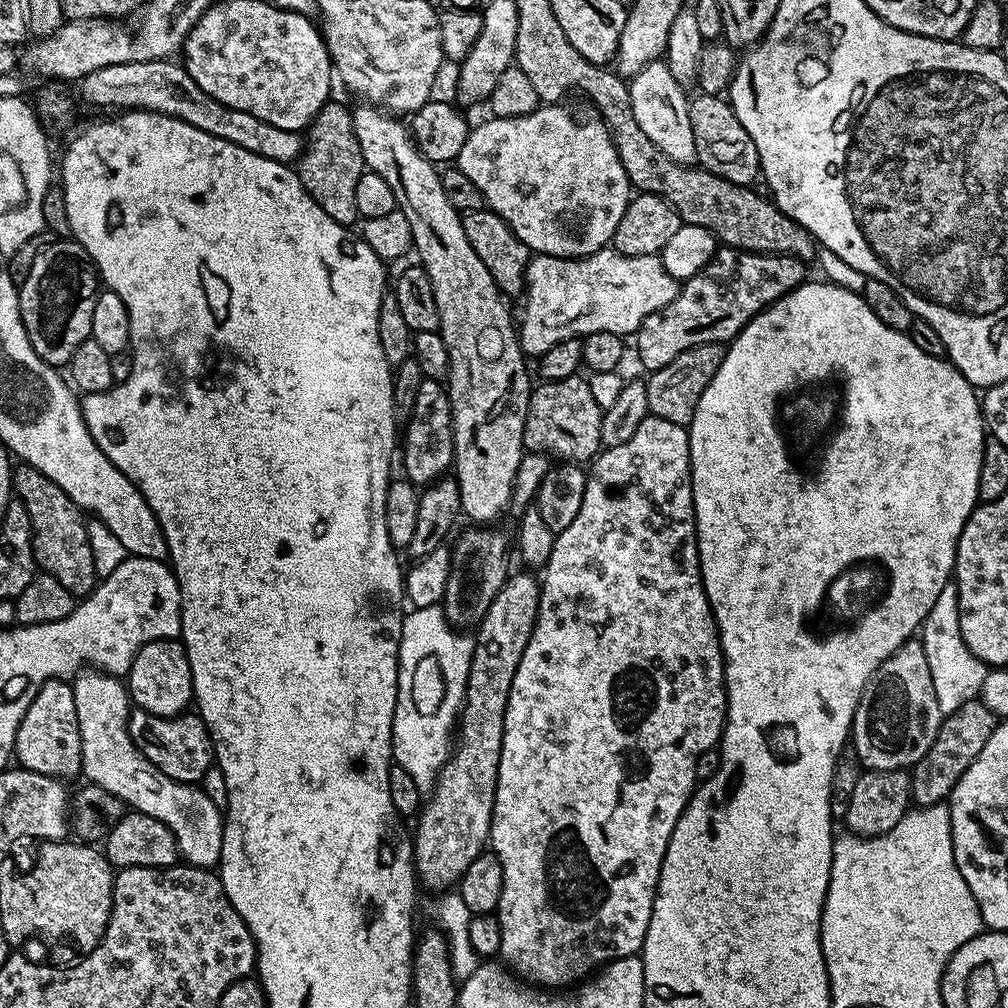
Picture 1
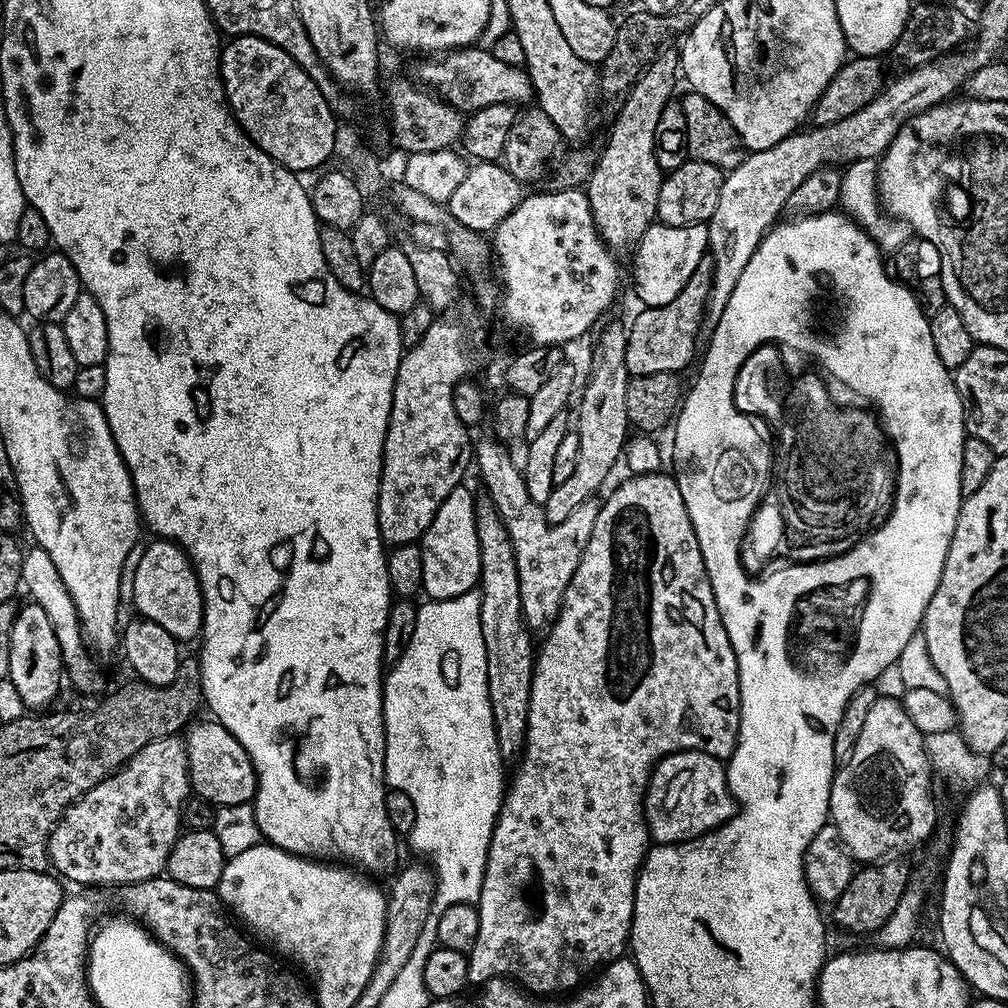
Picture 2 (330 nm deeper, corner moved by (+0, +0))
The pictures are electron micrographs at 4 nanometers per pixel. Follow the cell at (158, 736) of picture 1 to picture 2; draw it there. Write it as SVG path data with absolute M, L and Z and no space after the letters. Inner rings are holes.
M215 718L207 719L197 719L189 724L182 736L188 755L188 783L191 791L204 800L210 801L214 806L238 806L255 801L256 767L252 764L250 754L242 750L242 742L238 742L238 738L234 738L234 734L226 730L226 726L219 724Z

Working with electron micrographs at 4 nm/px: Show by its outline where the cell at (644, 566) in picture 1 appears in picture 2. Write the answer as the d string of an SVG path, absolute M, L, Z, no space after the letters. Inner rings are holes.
M659 471L659 472L654 472L654 473L646 473L646 474L644 474L644 475L629 475L629 476L628 476L628 477L627 477L627 479L628 479L628 480L624 480L624 481L622 481L622 482L621 482L621 484L620 484L620 485L618 485L618 486L617 486L617 488L616 488L616 489L614 489L614 490L613 490L613 492L612 492L612 493L610 493L610 494L609 494L609 496L608 496L608 501L607 501L607 500L606 500L606 499L605 499L605 500L604 500L604 501L603 501L603 503L601 503L601 506L600 506L600 513L599 513L599 514L598 514L598 522L594 522L594 530L593 530L593 532L592 532L592 533L590 533L590 542L586 542L586 550L585 550L585 551L584 551L584 553L583 553L583 554L582 554L582 562L578 562L578 570L574 570L574 578L570 578L570 586L566 586L566 594L565 594L565 595L564 595L564 597L563 597L563 598L562 598L562 606L561 606L561 607L560 607L560 612L559 612L559 614L557 614L557 616L556 616L556 620L555 620L555 621L554 621L554 623L552 623L552 627L551 627L551 628L549 628L549 629L547 629L547 632L546 632L546 635L545 635L545 636L548 636L548 637L546 637L546 638L545 638L545 640L544 640L544 645L542 645L542 646L541 646L541 648L540 648L540 645L539 645L539 648L538 648L538 651L537 651L537 652L536 652L536 653L535 653L535 656L534 656L534 663L533 663L533 666L532 666L532 685L531 685L531 686L530 686L530 710L529 710L529 711L528 711L528 721L527 721L527 722L526 722L526 734L525 734L525 735L524 735L524 750L523 750L523 752L521 752L521 753L520 753L520 755L519 755L519 757L518 757L518 763L520 763L520 765L518 765L518 766L517 766L517 768L516 768L516 773L514 773L514 774L513 774L513 776L512 776L512 773L511 773L511 776L510 776L510 779L509 779L509 780L508 780L508 781L507 781L507 784L506 784L506 791L505 791L505 794L504 794L504 800L503 800L503 801L502 801L502 802L501 802L501 804L500 804L500 813L499 813L499 814L498 814L498 818L497 818L497 819L496 819L496 825L495 825L495 826L494 826L494 830L493 830L493 831L492 831L492 837L491 837L491 838L490 838L490 850L489 850L489 851L488 851L488 857L487 857L487 858L486 858L486 870L485 870L485 871L484 871L484 877L483 877L483 878L482 878L482 890L481 890L481 891L480 891L480 899L479 899L479 901L478 901L478 907L479 907L479 910L480 910L480 921L479 921L479 922L478 922L478 942L474 942L474 946L473 946L473 947L472 947L472 950L471 950L471 952L469 952L469 953L467 953L467 957L468 957L468 982L469 982L469 985L472 985L472 986L475 986L475 984L476 984L476 986L482 986L482 985L483 985L483 984L484 984L484 983L486 983L486 981L487 981L487 980L495 980L495 979L497 979L497 978L511 978L511 979L512 979L512 980L513 980L513 981L515 981L515 983L516 983L516 984L517 984L517 985L520 985L520 986L526 986L526 988L527 988L527 991L528 991L528 992L529 992L529 993L532 993L532 994L568 994L568 993L571 993L571 992L572 992L572 991L573 991L573 990L576 990L576 989L579 989L579 988L580 988L580 987L581 987L581 984L582 984L582 981L580 981L580 979L582 979L582 978L583 978L583 976L584 976L584 975L586 975L586 974L587 974L587 972L588 972L588 971L590 971L590 970L591 970L591 968L596 968L596 969L595 969L595 970L600 970L600 969L603 969L603 968L604 968L604 967L605 967L605 966L607 966L607 965L609 965L609 964L611 964L611 963L612 963L612 961L613 961L613 960L619 960L619 959L621 959L621 957L623 957L623 956L624 956L624 955L625 955L625 952L626 952L626 945L627 945L627 944L628 944L628 943L629 943L629 940L630 940L630 933L631 933L631 930L632 930L632 915L633 915L633 914L634 914L634 894L635 894L635 893L636 893L636 879L637 879L637 878L638 878L638 874L639 874L639 873L640 873L640 868L641 868L641 867L642 867L642 866L643 866L643 865L644 865L644 858L645 858L645 856L647 856L647 854L648 854L648 849L649 849L649 847L650 847L650 837L649 837L649 834L648 834L648 823L646 823L646 822L645 822L645 821L644 821L644 793L645 793L645 792L647 792L647 790L648 790L648 779L649 779L649 778L650 778L650 777L651 777L651 776L652 776L652 770L653 770L653 768L655 768L655 767L656 767L656 763L658 763L658 762L659 762L659 760L662 760L662 759L664 759L664 757L666 757L666 756L668 756L668 755L669 755L669 754L670 754L670 753L672 753L672 752L705 752L705 753L706 753L706 754L710 754L710 755L711 755L711 756L714 756L714 757L716 757L716 759L717 759L717 760L719 760L719 761L721 761L721 762L724 762L724 761L727 761L727 759L728 759L728 757L729 757L729 756L731 756L731 754L732 754L732 752L733 752L733 750L734 750L734 749L736 749L736 739L737 739L737 738L738 738L738 726L739 726L739 725L740 725L740 683L739 683L739 682L738 682L738 662L737 662L737 661L736 661L736 655L735 655L735 654L734 654L734 650L733 650L733 649L732 649L732 643L731 643L731 642L730 642L730 638L729 638L729 637L728 637L728 635L727 635L727 634L726 634L726 626L722 626L722 618L721 618L721 617L720 617L720 615L719 615L719 614L718 614L718 606L717 606L717 605L716 605L716 599L715 599L715 598L714 598L714 590L713 590L713 589L712 589L712 587L711 587L711 586L710 586L710 578L709 578L709 577L708 577L708 575L707 575L707 574L706 574L706 566L705 566L705 565L704 565L704 559L703 559L703 558L702 558L702 550L701 550L701 549L700 549L700 547L699 547L699 546L698 546L698 538L697 538L697 537L696 537L696 535L695 535L695 534L694 534L694 526L693 526L693 525L692 525L692 523L691 523L691 522L690 522L690 514L689 514L689 513L688 513L688 511L687 511L687 510L686 510L686 502L682 502L682 490L678 490L678 486L677 486L677 485L676 485L676 482L675 482L675 479L673 479L673 477L672 477L672 476L671 476L671 475L668 475L668 476L664 476L664 475L665 475L665 473L664 473L664 472L663 472L663 471Z

